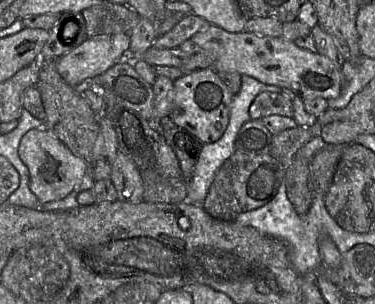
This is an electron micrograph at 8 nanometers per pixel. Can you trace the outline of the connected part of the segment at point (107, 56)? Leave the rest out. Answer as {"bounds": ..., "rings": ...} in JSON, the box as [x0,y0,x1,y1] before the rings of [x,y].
{"bounds":[56,33,129,89],"rings":[[[129,33],[87,38],[56,59],[56,69],[68,85],[81,89],[128,56],[129,48]]]}

